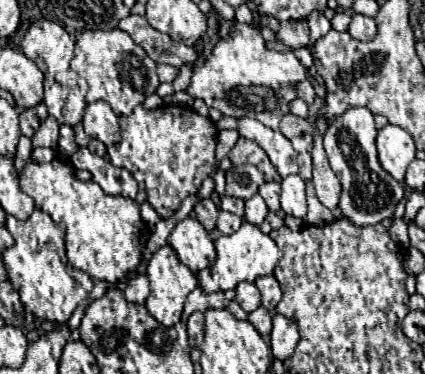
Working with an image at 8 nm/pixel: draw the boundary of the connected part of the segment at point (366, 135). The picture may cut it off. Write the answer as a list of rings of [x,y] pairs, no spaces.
[[[350,108],[334,124],[330,124],[324,134],[324,150],[342,184],[338,204],[342,216],[350,218],[356,226],[378,224],[380,220],[394,216],[394,210],[404,196],[404,188],[390,174],[386,174],[378,162],[374,116],[368,108]]]

